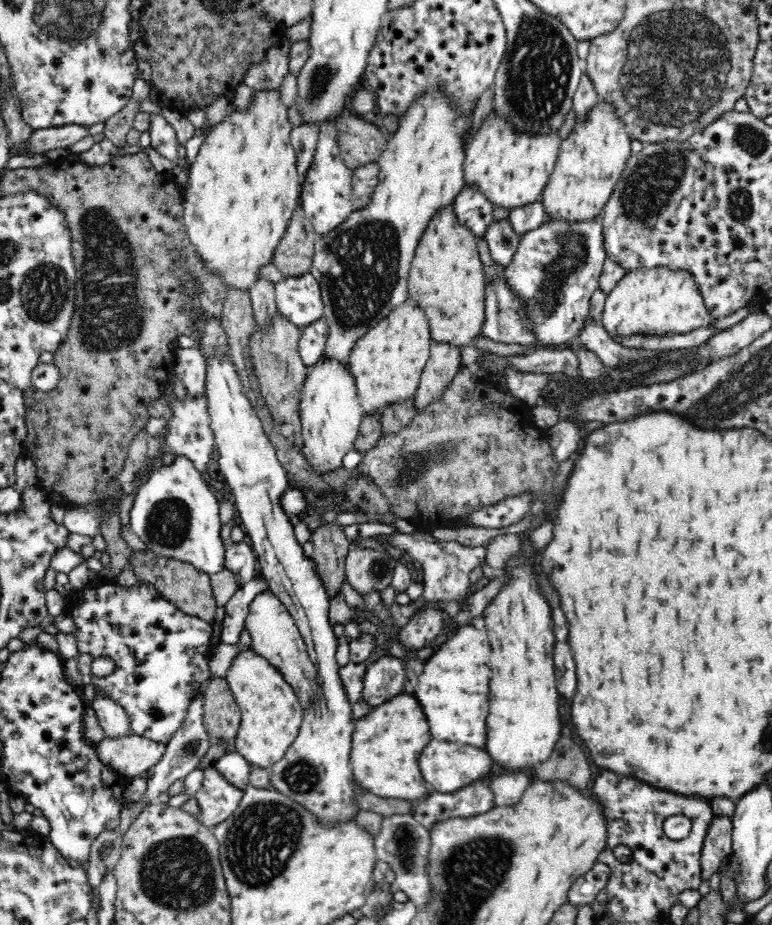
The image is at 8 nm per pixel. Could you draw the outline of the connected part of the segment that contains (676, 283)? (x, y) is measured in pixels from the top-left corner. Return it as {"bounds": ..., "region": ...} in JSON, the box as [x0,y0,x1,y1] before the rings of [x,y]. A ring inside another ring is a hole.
{"bounds":[600,266,719,336],"region":[[[669,266],[634,268],[626,272],[616,288],[608,292],[605,298],[605,307],[600,318],[602,326],[611,336],[672,336],[686,334],[693,328],[714,323],[719,318],[710,316],[694,277],[691,272]]]}

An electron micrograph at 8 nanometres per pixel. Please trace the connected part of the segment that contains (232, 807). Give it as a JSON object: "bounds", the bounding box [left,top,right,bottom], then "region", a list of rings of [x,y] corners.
{"bounds":[195,768,244,829],"region":[[[215,768],[204,769],[202,788],[195,792],[195,798],[200,804],[200,814],[196,816],[197,820],[212,829],[237,810],[243,793],[244,790],[232,785]]]}

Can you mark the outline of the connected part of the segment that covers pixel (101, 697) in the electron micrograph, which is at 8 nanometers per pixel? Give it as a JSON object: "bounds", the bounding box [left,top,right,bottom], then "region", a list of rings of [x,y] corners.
{"bounds":[90,688,132,738],"region":[[[95,688],[95,697],[90,706],[96,711],[96,716],[103,726],[108,738],[132,735],[131,722],[126,711],[116,701],[110,699],[104,692]]]}

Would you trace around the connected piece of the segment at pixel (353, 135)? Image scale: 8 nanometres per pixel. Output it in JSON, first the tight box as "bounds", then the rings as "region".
{"bounds":[337,118,386,168],"region":[[[344,118],[338,122],[337,143],[341,159],[348,168],[376,163],[386,148],[386,142],[386,136],[374,124],[358,118]]]}

